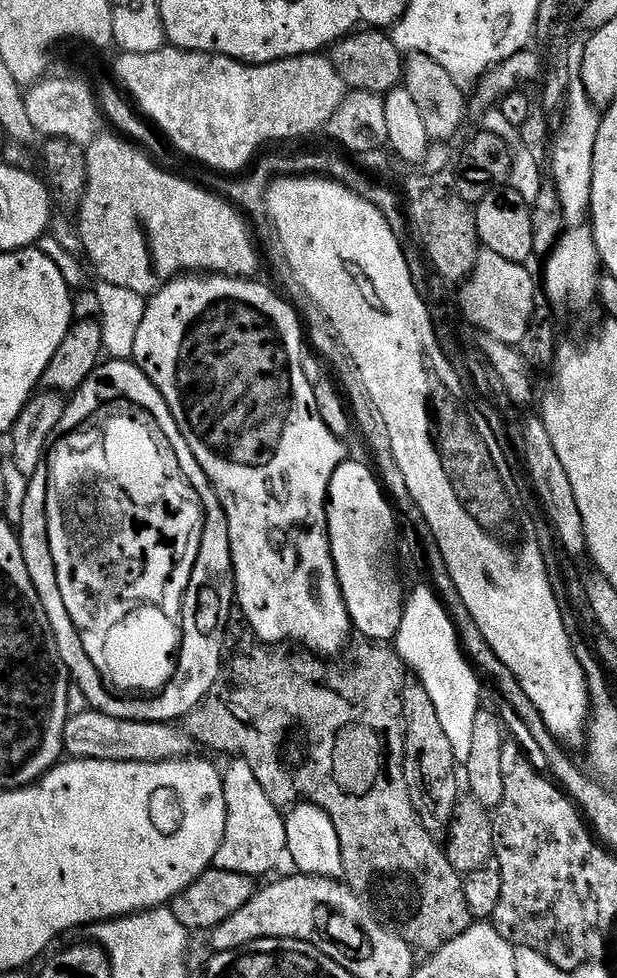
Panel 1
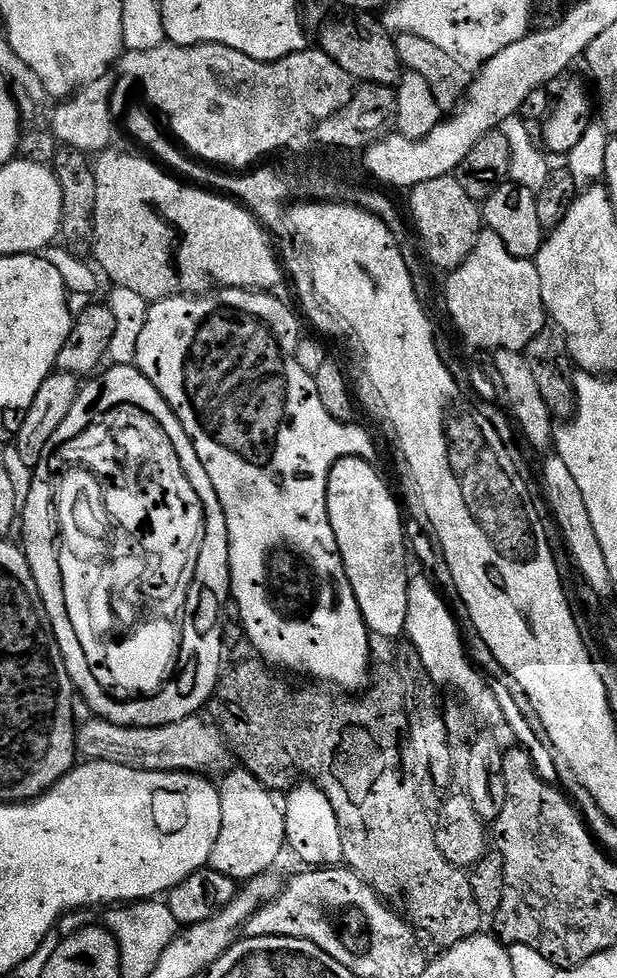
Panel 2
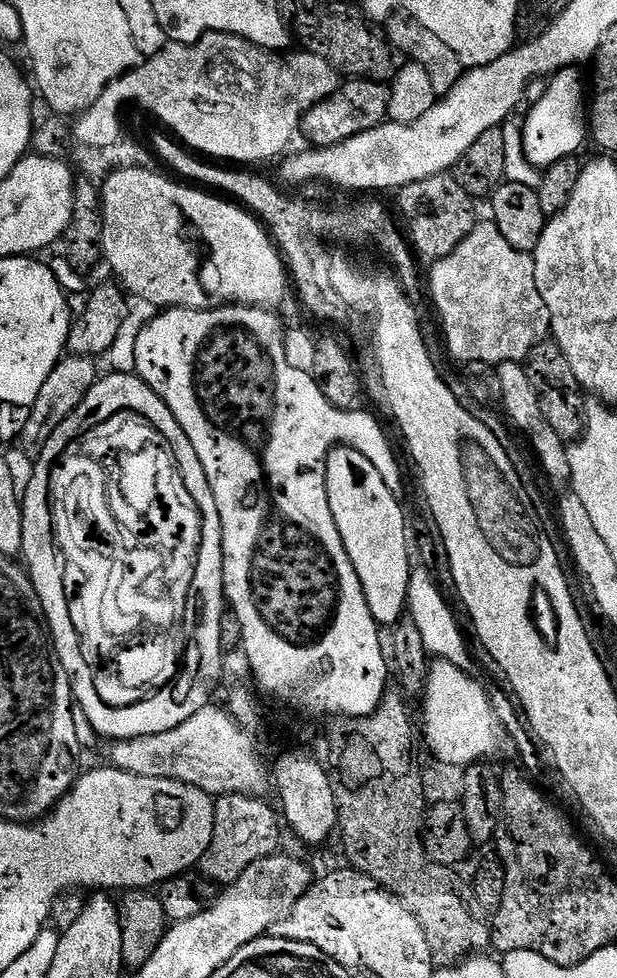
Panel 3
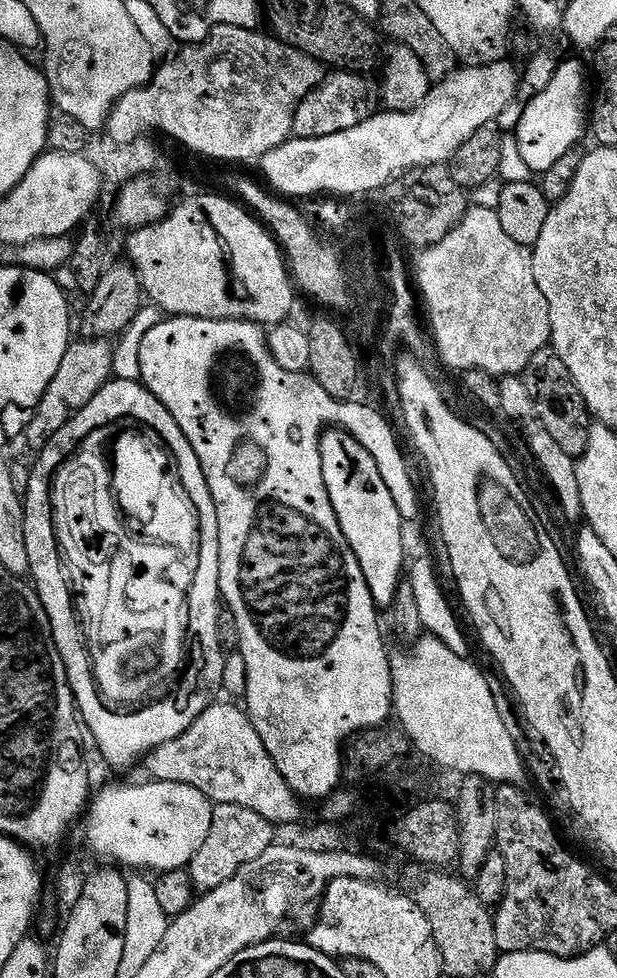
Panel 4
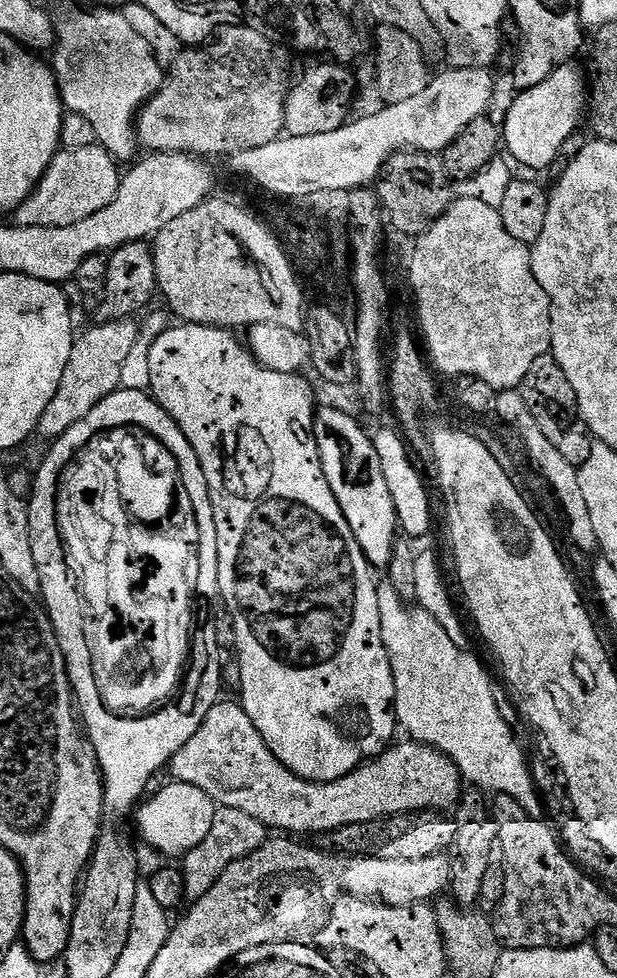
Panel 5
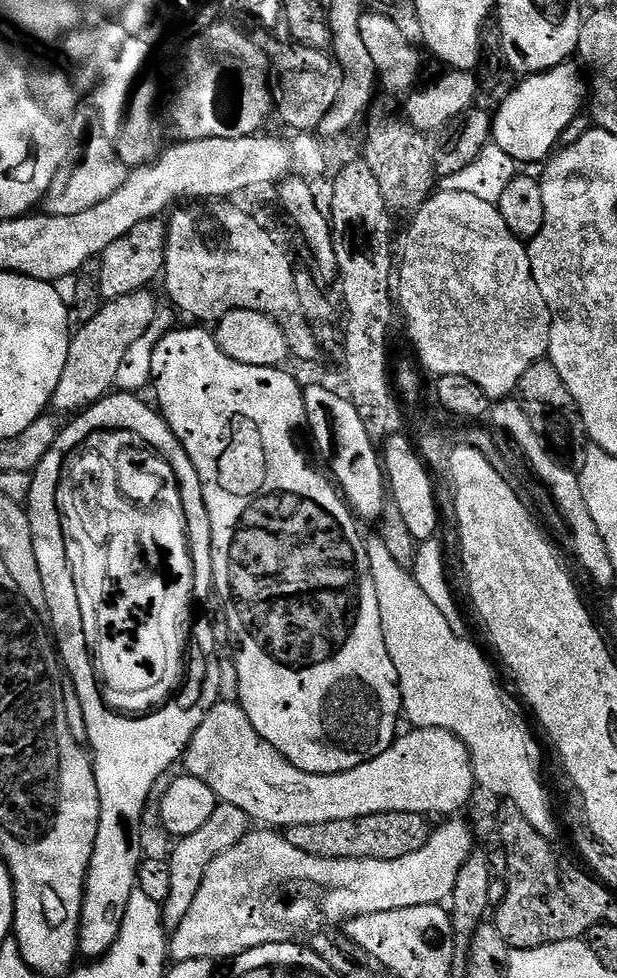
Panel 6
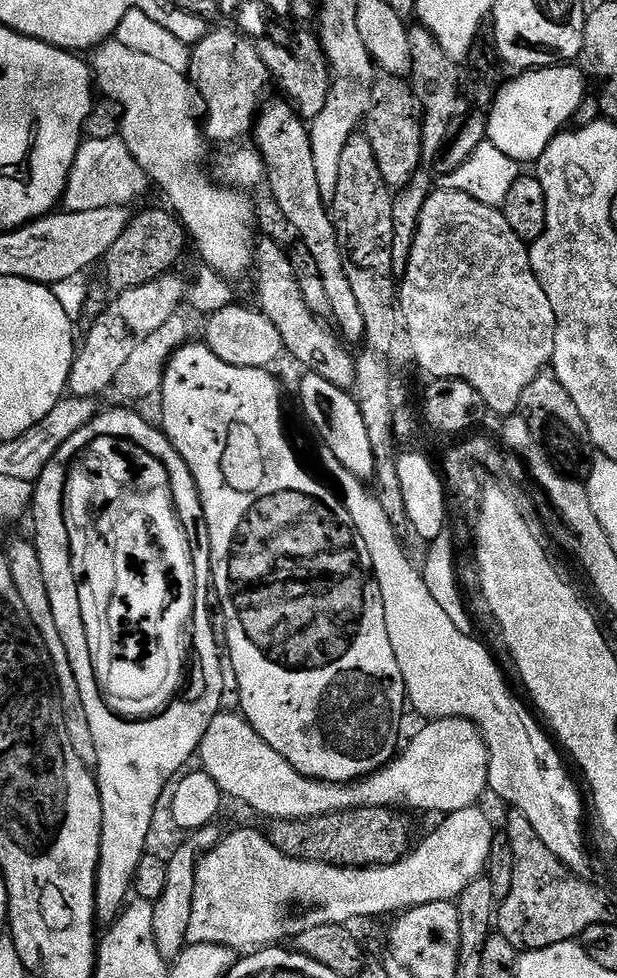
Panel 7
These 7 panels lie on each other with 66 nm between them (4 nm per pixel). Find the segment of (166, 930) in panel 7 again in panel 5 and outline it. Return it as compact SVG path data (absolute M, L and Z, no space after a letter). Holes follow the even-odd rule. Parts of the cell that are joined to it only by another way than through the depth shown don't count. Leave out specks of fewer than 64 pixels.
M217 807L214 823L210 825L210 832L182 857L185 901L201 900L229 865L260 848L265 839L266 829L262 822L258 822L258 818L250 818L250 814L242 810Z

